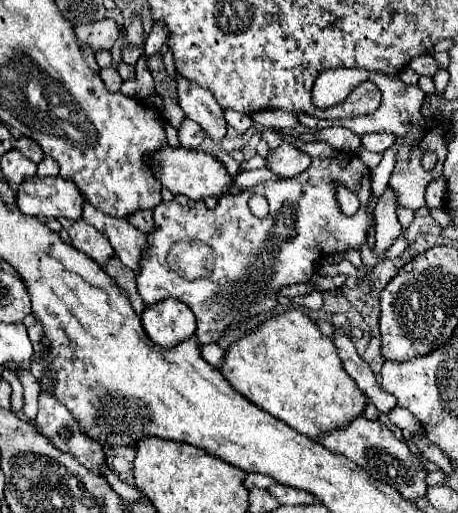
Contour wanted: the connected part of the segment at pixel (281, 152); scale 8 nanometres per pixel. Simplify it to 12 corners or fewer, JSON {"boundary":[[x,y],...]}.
{"boundary":[[282,143],[268,157],[268,169],[294,177],[310,167],[310,155]]}

